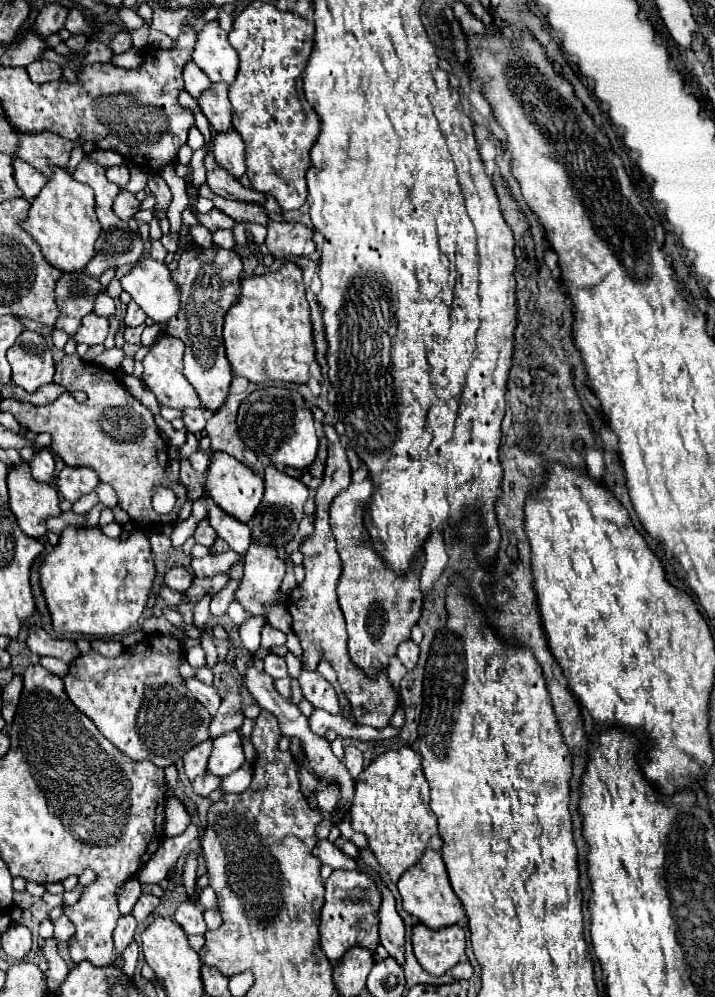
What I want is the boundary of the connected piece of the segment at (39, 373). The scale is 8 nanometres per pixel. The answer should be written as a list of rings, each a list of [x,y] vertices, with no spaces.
[[[24,331],[16,339],[8,351],[8,361],[12,365],[12,381],[28,393],[38,391],[38,387],[54,379],[52,351],[36,331]]]

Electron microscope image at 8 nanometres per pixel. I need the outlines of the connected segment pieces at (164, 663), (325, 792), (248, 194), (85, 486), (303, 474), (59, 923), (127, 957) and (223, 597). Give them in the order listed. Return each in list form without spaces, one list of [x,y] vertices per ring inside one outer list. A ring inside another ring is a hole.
[[[152,633],[144,637],[140,643],[136,643],[134,647],[128,647],[116,659],[106,659],[96,651],[80,655],[70,663],[70,671],[63,678],[64,687],[70,701],[84,715],[88,715],[96,723],[100,733],[106,735],[124,755],[128,755],[134,761],[148,759],[158,767],[168,767],[178,763],[182,755],[190,751],[194,745],[210,739],[208,727],[212,715],[206,711],[204,705],[198,705],[194,695],[186,689],[178,673],[178,661],[182,655],[184,655],[182,641],[170,635]]]
[[[328,785],[318,791],[318,807],[322,813],[334,813],[334,805],[338,805],[338,785]]]
[[[216,167],[214,171],[208,173],[208,187],[216,193],[222,195],[226,199],[236,199],[236,201],[252,201],[252,203],[264,203],[264,195],[254,191],[254,189],[246,189],[240,185],[240,181],[236,181],[226,169]]]
[[[64,467],[58,475],[58,491],[64,499],[68,499],[70,503],[78,501],[78,497],[92,493],[98,485],[98,475],[94,473],[94,469],[88,467]]]
[[[320,437],[320,445],[318,445],[318,455],[314,459],[314,463],[310,467],[306,467],[304,471],[296,471],[296,469],[284,469],[288,475],[300,479],[302,483],[306,483],[310,489],[318,489],[320,481],[322,481],[322,473],[324,473],[324,465],[326,465],[326,437]]]
[[[62,915],[60,919],[56,919],[54,921],[54,927],[56,927],[56,939],[58,941],[70,941],[70,937],[74,935],[74,923],[72,921],[68,921],[68,917],[66,915]]]
[[[132,941],[124,951],[124,967],[122,967],[122,971],[126,975],[130,975],[132,981],[134,981],[134,973],[136,973],[136,963],[138,963],[138,943]]]
[[[230,579],[224,589],[220,589],[218,593],[214,593],[212,603],[210,603],[210,611],[212,611],[214,617],[222,617],[222,615],[226,613],[228,605],[230,605],[230,601],[232,601],[232,597],[234,597],[236,587],[238,587],[238,583],[236,583],[234,579]]]

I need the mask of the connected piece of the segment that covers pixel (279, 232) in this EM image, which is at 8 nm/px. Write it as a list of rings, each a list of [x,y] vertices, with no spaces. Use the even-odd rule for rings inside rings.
[[[270,221],[266,245],[276,259],[288,255],[312,255],[314,253],[314,231],[296,221]]]

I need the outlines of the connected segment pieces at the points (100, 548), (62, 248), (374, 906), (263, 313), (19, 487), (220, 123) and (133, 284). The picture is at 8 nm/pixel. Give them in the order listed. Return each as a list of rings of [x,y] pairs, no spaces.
[[[68,527],[60,535],[60,543],[46,555],[40,567],[40,585],[46,595],[48,609],[52,613],[52,625],[58,633],[84,633],[98,637],[114,637],[122,635],[126,629],[138,623],[144,607],[148,605],[148,597],[152,593],[156,577],[156,565],[150,551],[148,537],[134,529],[128,539],[110,539],[98,527],[94,529],[74,529]]]
[[[54,167],[54,175],[30,205],[30,213],[22,223],[22,229],[26,229],[42,247],[42,253],[52,267],[64,273],[84,271],[88,261],[94,257],[94,243],[102,229],[94,213],[92,187],[74,181],[66,169]]]
[[[332,871],[326,881],[326,899],[320,911],[320,941],[326,957],[336,963],[342,955],[352,947],[364,947],[370,953],[380,945],[378,937],[378,905],[382,903],[382,895],[376,889],[376,881],[372,875],[364,871]]]
[[[286,263],[274,273],[242,279],[240,301],[224,317],[224,347],[234,375],[252,383],[308,383],[310,379],[322,379],[312,339],[310,305],[298,265]]]
[[[30,465],[12,467],[6,477],[10,509],[20,529],[34,539],[46,535],[46,519],[60,513],[60,497],[52,485],[38,483],[32,479]]]
[[[212,83],[210,89],[206,89],[206,93],[202,93],[202,97],[198,99],[198,105],[200,105],[202,113],[206,115],[206,119],[210,121],[214,131],[222,133],[232,127],[232,123],[230,123],[232,107],[228,101],[228,87],[226,85]]]
[[[142,261],[128,275],[124,275],[120,283],[124,291],[128,291],[130,297],[142,307],[142,311],[158,323],[166,323],[180,309],[178,285],[174,285],[168,267],[160,261]]]

